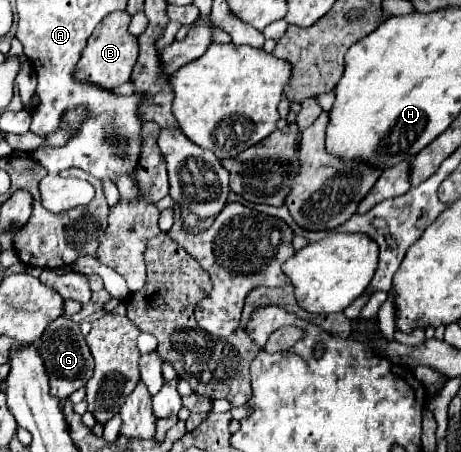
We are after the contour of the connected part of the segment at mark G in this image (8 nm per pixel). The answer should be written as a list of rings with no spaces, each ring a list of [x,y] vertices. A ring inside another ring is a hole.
[[[61,315],[53,323],[49,323],[45,333],[41,335],[39,351],[41,351],[41,357],[43,357],[45,367],[49,371],[51,395],[55,395],[59,399],[69,397],[73,391],[83,387],[91,379],[91,375],[93,375],[93,355],[89,351],[85,335],[81,333],[79,323],[71,321],[65,315]]]

